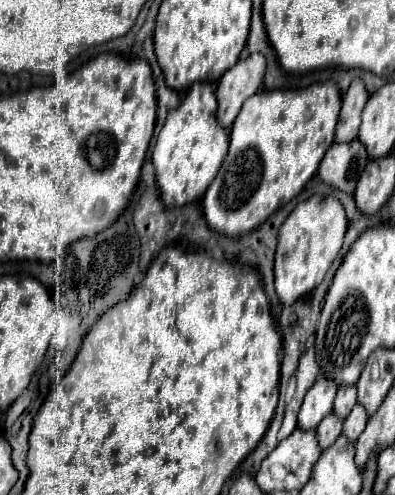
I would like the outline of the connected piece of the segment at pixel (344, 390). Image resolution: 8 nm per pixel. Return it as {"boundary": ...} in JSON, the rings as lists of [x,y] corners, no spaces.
{"boundary":[[[340,386],[334,400],[334,414],[346,418],[356,404],[356,386]]]}

